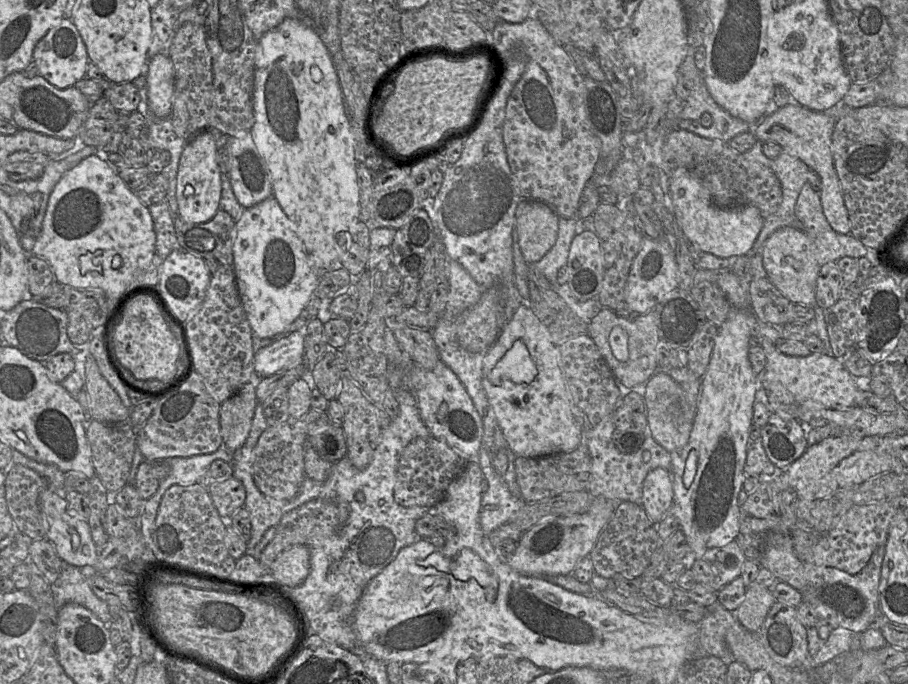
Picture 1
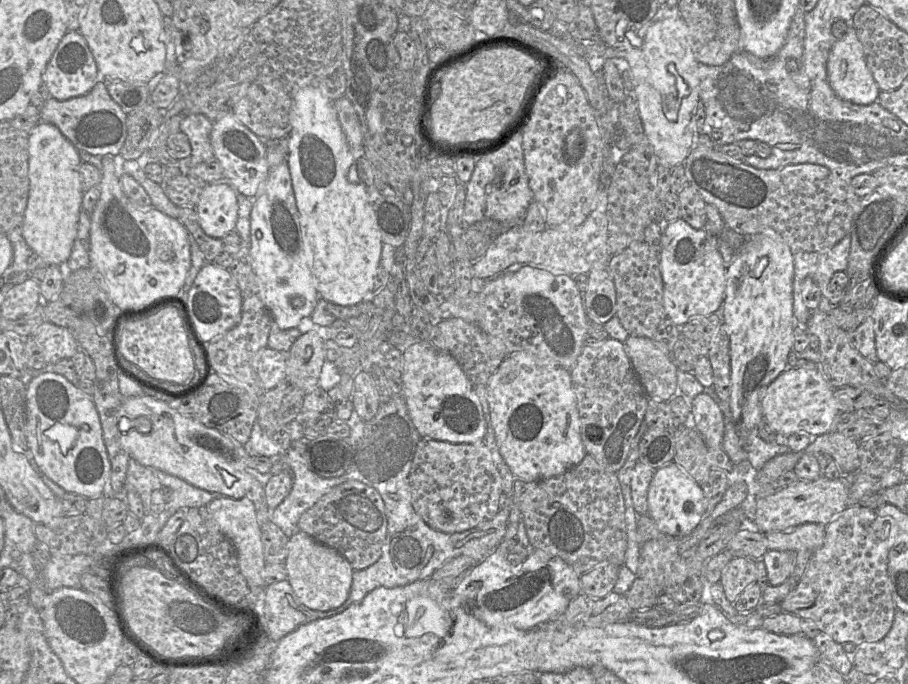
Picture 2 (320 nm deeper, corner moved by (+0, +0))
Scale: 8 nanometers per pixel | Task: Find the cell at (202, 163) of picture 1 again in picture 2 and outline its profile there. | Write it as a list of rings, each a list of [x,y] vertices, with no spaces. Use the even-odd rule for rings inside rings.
[[[224,183],[204,184],[195,211],[203,231],[222,238],[236,229],[237,191]]]

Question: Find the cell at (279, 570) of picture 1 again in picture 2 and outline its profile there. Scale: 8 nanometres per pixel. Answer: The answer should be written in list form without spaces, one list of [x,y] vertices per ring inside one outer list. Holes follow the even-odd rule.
[[[303,531],[289,537],[287,557],[284,561],[287,581],[300,602],[315,611],[339,608],[349,597],[354,569],[336,550],[314,540]]]

